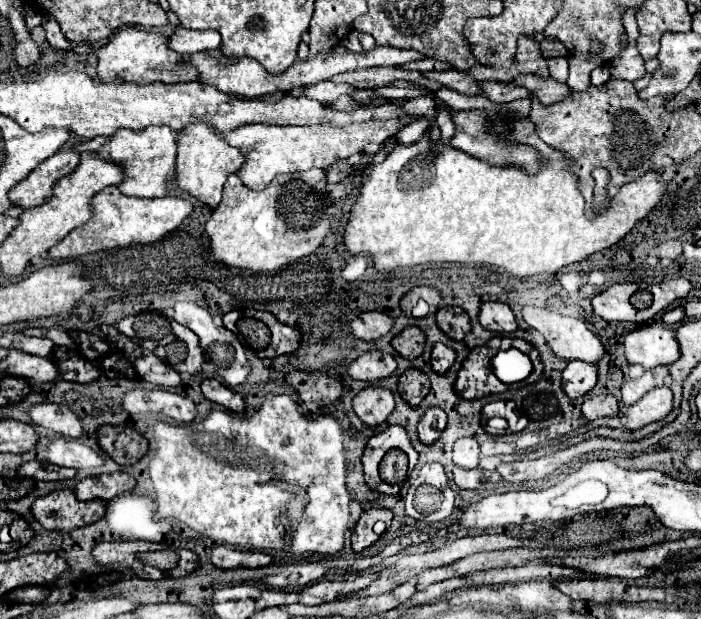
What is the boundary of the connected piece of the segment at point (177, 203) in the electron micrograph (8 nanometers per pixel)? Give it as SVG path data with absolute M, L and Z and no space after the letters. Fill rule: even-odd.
M108 186L96 194L94 216L72 230L64 240L48 250L50 258L76 258L82 254L106 250L106 248L124 248L130 244L152 244L160 240L164 234L172 232L182 224L184 218L192 214L192 202L180 196L164 196L164 198L134 198L124 196L118 186Z

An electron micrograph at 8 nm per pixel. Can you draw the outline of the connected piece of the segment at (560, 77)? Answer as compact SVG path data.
M548 58L548 68L550 68L550 78L558 82L568 80L568 60L566 58Z

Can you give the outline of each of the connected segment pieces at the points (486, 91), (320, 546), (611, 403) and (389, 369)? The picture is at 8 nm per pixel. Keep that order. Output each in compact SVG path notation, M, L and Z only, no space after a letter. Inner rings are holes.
M482 82L482 94L492 102L514 102L520 98L530 98L530 90L516 86L514 82Z
M272 394L266 396L264 404L254 410L252 416L246 418L246 414L234 414L234 412L224 412L224 410L212 410L206 418L200 420L198 432L194 432L194 424L186 426L174 426L164 420L156 420L150 426L152 438L154 438L154 458L150 466L162 466L160 474L154 476L154 490L156 490L156 500L158 508L162 510L160 516L170 516L176 518L184 524L188 524L192 530L216 540L224 542L230 546L240 546L240 548L254 548L254 550L280 550L288 548L294 554L302 552L320 552L320 554L336 554L344 546L344 532L348 524L348 504L350 504L350 494L346 490L346 456L344 456L344 428L338 422L334 414L304 414L300 410L300 404L292 400L290 394Z
M592 394L584 400L582 414L588 420L600 418L600 416L614 416L614 414L618 414L618 400L612 394L600 394L600 396Z
M368 350L348 366L348 374L354 380L364 380L364 382L376 382L388 378L394 370L396 370L396 358L380 350Z

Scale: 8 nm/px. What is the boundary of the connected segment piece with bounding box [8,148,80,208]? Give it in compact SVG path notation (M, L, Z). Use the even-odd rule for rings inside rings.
M64 148L56 152L56 156L50 156L48 160L38 164L38 168L30 172L30 176L18 182L8 192L8 198L22 208L44 204L52 194L54 182L70 174L78 166L78 160L80 160L80 154L72 148Z

